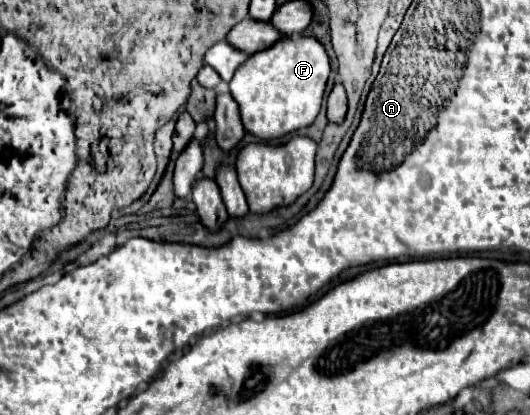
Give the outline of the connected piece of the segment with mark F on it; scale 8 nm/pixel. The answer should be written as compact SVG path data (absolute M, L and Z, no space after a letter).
M300 34L296 40L286 36L270 48L248 56L230 82L230 92L240 106L244 128L258 138L272 140L312 124L322 106L328 74L328 52L314 36Z

